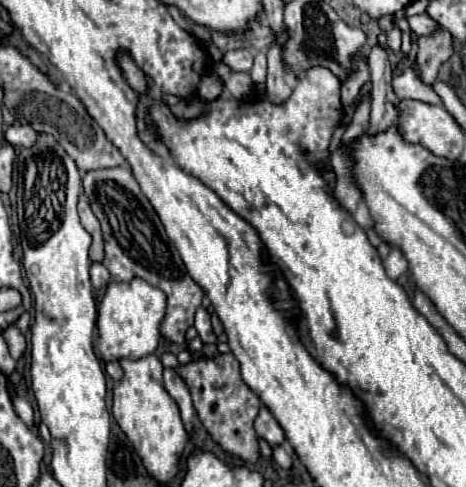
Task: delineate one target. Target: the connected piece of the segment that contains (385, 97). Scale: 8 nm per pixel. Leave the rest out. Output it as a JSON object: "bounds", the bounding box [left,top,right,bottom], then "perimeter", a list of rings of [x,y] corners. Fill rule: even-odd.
{"bounds":[368,44,398,134],"perimeter":[[[376,44],[368,56],[370,80],[372,80],[372,114],[368,132],[376,134],[392,126],[398,118],[398,98],[392,90],[392,66],[388,50]]]}

